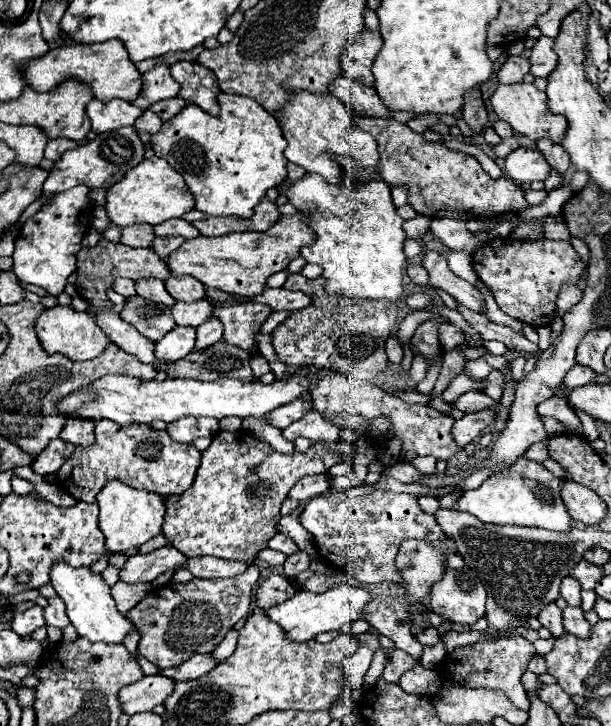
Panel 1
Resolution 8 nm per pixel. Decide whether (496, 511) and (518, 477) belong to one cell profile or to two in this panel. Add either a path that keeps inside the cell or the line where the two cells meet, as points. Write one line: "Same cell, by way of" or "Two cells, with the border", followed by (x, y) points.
Same cell, by way of (508, 494)

